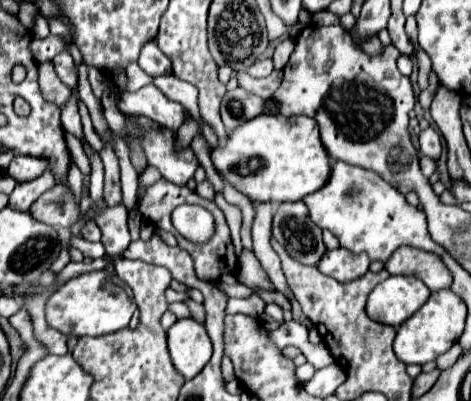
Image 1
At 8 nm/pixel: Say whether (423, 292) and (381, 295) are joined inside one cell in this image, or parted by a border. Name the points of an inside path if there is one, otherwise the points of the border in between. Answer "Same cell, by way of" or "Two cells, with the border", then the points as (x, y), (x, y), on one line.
Same cell, by way of (384, 298)

